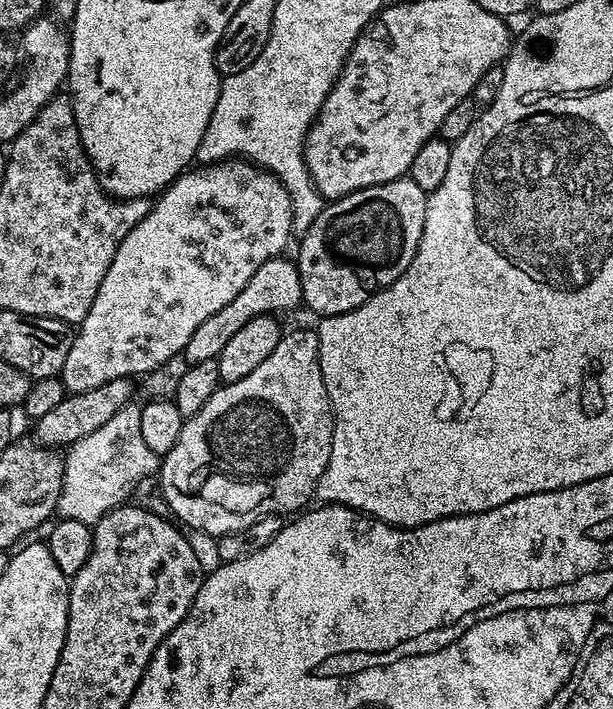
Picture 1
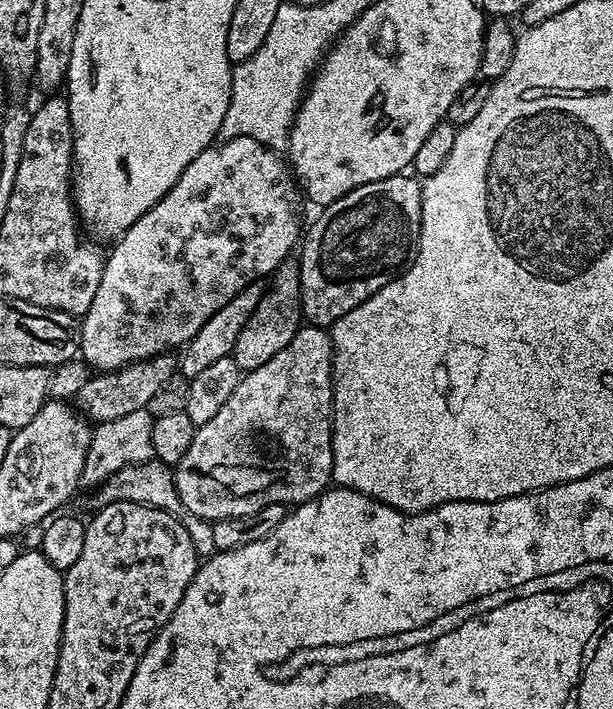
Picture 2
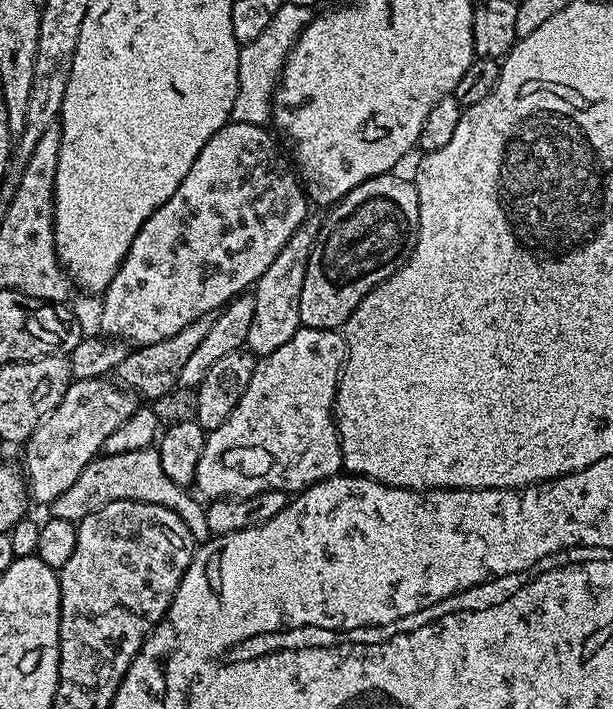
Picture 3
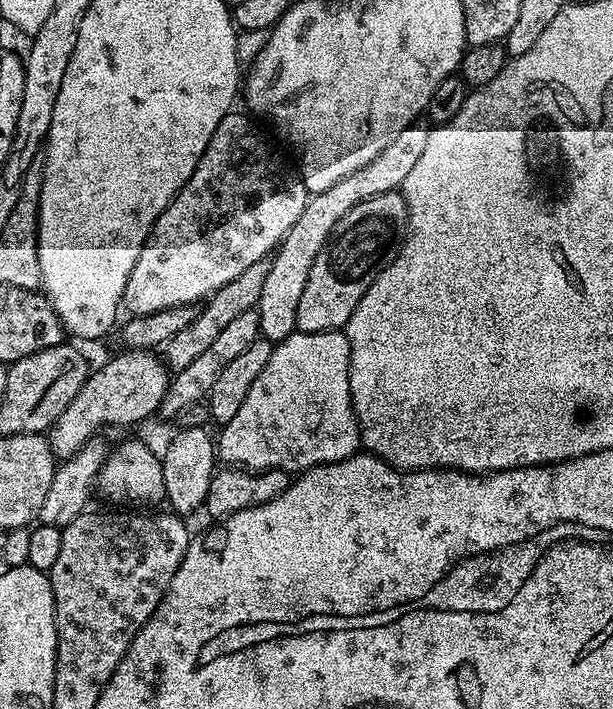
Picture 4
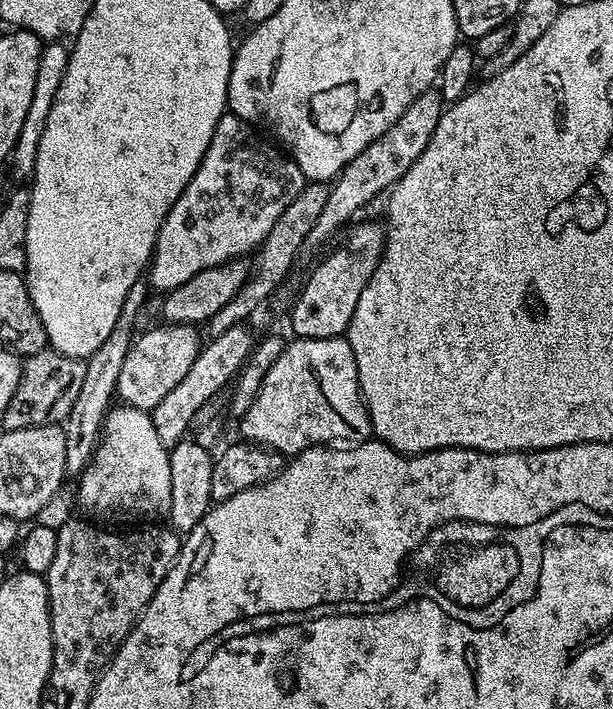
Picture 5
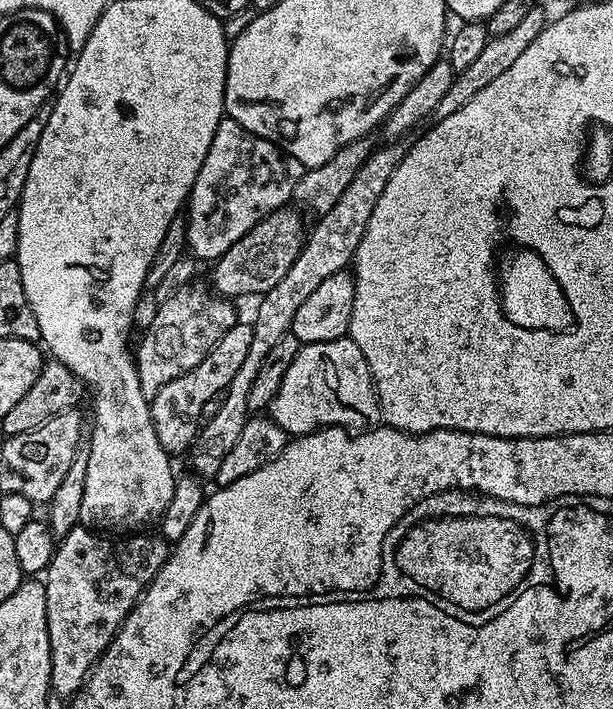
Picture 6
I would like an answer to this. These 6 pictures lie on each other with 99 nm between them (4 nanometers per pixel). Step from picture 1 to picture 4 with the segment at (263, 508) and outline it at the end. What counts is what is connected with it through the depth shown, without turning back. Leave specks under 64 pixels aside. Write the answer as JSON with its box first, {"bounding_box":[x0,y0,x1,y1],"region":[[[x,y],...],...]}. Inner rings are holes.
{"bounding_box":[218,331,361,474],"region":[[[294,331],[279,341],[273,347],[270,354],[270,362],[266,362],[266,366],[262,369],[262,374],[258,374],[254,386],[250,386],[250,390],[246,393],[246,402],[242,402],[242,406],[238,409],[238,414],[234,414],[234,418],[230,418],[230,422],[226,422],[218,432],[218,456],[225,465],[235,466],[238,468],[247,468],[253,472],[261,472],[262,470],[270,470],[277,468],[283,472],[299,474],[307,472],[310,468],[317,468],[320,464],[329,464],[330,462],[338,462],[345,460],[351,456],[357,455],[361,451],[360,443],[360,423],[356,421],[356,411],[352,408],[352,395],[350,394],[350,374],[352,373],[352,347],[348,345],[348,337],[343,331],[334,332],[298,332]]]}

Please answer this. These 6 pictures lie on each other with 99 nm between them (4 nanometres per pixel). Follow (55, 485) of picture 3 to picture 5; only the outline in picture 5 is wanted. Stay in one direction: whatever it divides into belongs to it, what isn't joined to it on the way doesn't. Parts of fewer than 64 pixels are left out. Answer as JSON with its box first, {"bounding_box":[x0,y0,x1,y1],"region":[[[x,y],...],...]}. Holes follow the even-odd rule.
{"bounding_box":[117,322,202,413],"region":[[[167,322],[161,325],[161,328],[152,328],[149,332],[141,331],[133,339],[132,349],[126,354],[126,362],[122,362],[122,374],[118,374],[117,397],[125,405],[141,408],[147,413],[151,413],[162,398],[182,382],[202,347],[202,339],[196,333],[199,331],[193,325]]]}

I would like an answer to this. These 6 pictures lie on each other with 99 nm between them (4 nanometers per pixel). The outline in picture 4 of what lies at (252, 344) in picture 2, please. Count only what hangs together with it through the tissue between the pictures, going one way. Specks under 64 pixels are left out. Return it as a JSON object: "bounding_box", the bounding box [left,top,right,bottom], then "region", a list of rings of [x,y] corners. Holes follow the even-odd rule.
{"bounding_box":[255,122,430,342],"region":[[[417,122],[411,128],[402,130],[402,134],[398,134],[398,138],[394,138],[394,142],[390,142],[390,146],[386,146],[386,150],[374,158],[374,162],[366,162],[366,166],[362,166],[362,170],[354,170],[354,174],[346,174],[346,178],[342,178],[342,182],[334,182],[330,190],[309,195],[298,222],[290,226],[271,257],[270,274],[266,274],[266,282],[262,284],[262,298],[255,310],[260,316],[260,334],[263,339],[279,342],[296,331],[298,301],[302,298],[302,290],[306,290],[310,266],[314,266],[314,258],[318,258],[320,251],[332,239],[334,226],[338,226],[338,222],[342,222],[342,218],[346,218],[346,214],[350,214],[358,202],[403,189],[406,177],[410,170],[414,170],[418,157],[424,152],[426,141],[430,139],[429,129],[422,125],[423,123]]]}

